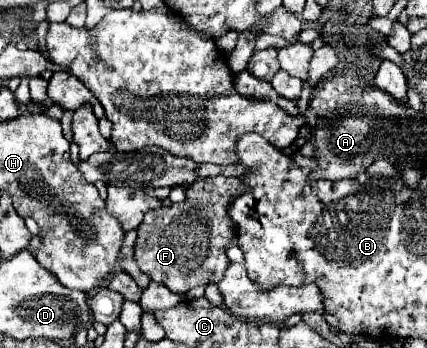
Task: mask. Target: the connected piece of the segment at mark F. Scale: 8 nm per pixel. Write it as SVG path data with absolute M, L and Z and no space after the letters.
M200 178L186 190L184 202L150 210L138 226L134 246L134 256L140 270L150 280L164 284L170 292L182 296L194 286L220 282L230 264L226 258L226 248L236 236L234 224L226 210L242 188L244 186L238 178Z

